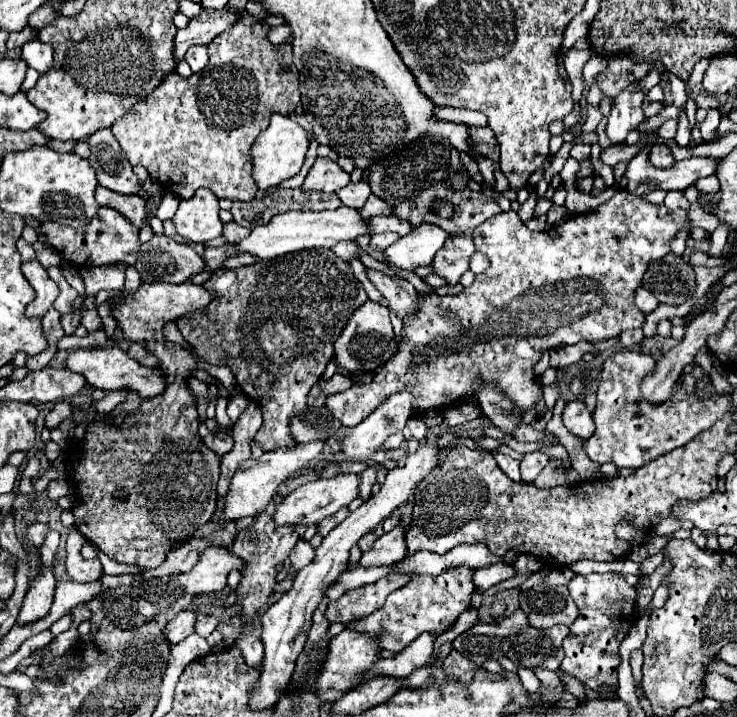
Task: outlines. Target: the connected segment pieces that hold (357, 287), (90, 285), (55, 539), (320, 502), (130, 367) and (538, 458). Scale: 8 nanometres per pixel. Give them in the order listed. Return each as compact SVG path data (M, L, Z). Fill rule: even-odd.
M301 250L237 270L215 272L205 288L213 300L205 310L177 320L181 334L203 360L229 366L241 390L261 406L263 426L255 434L257 444L263 450L293 446L289 416L303 412L307 392L333 358L333 342L351 312L367 300L361 282L353 278L349 262L335 256L333 250Z
M101 266L101 268L81 268L81 278L85 282L85 296L95 296L99 290L123 290L125 266Z
M49 530L45 536L43 546L39 548L39 574L33 578L31 588L25 596L23 608L19 612L17 622L33 622L43 618L49 612L55 594L55 576L53 576L53 558L59 546L60 534Z
M337 474L335 478L329 478L329 480L307 482L307 484L299 486L297 490L293 490L287 498L283 498L275 506L275 512L273 512L275 524L279 524L279 526L295 526L295 524L311 526L311 524L317 524L323 518L335 514L341 506L351 504L351 500L357 496L357 492L359 492L357 474Z
M107 346L107 348L93 348L93 350L75 350L67 356L65 360L65 368L67 370L75 370L79 374L85 376L85 380L99 390L111 392L111 390L135 390L139 396L143 398L151 398L155 394L161 394L165 390L165 380L163 380L163 372L159 372L157 368L145 368L139 366L137 360L129 358L127 352L119 350L117 346Z
M543 452L525 454L525 458L521 460L521 478L525 482L533 482L539 476L539 472L545 468L547 460L549 460L549 456Z

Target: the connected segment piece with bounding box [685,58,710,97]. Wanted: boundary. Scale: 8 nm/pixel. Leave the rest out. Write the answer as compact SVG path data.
M703 58L695 65L692 71L692 75L690 75L690 77L687 80L687 83L685 83L688 97L689 97L689 93L688 93L689 89L696 86L696 84L698 84L699 81L702 80L703 74L707 70L709 63L710 63L710 58Z

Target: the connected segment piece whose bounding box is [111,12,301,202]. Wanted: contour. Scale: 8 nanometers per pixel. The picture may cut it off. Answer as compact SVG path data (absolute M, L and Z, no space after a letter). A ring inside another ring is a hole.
M243 12L243 18L209 42L209 64L203 72L191 78L181 78L173 72L159 88L155 88L143 102L137 102L123 118L119 118L111 130L123 148L131 166L145 166L149 176L177 194L179 198L191 198L197 188L209 188L217 198L229 198L231 202L249 202L255 198L257 186L251 166L251 144L269 126L273 112L287 116L299 104L299 74L291 60L291 46L271 46L267 40L269 26L261 18Z

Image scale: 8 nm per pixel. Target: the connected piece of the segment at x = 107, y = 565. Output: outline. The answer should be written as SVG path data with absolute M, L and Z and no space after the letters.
M97 548L98 558L103 566L105 574L109 575L118 575L118 574L126 574L126 573L138 573L143 571L145 568L135 565L127 565L117 563L111 560L107 555L105 555L99 548Z

